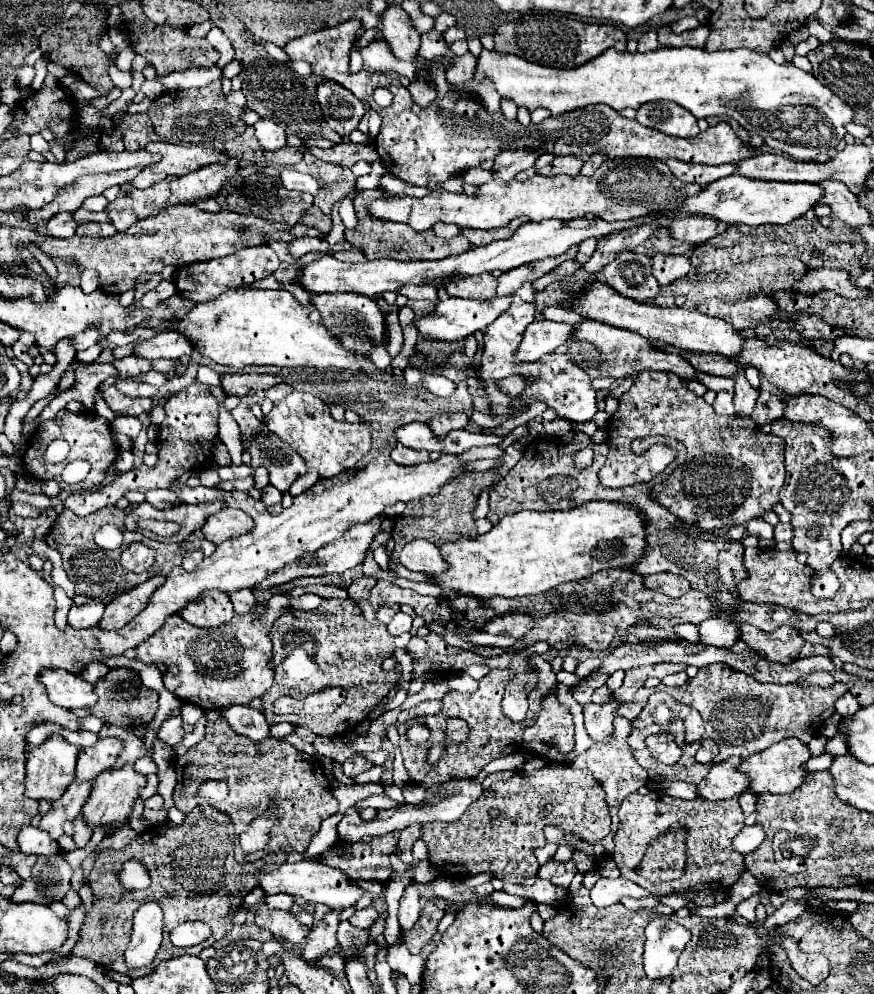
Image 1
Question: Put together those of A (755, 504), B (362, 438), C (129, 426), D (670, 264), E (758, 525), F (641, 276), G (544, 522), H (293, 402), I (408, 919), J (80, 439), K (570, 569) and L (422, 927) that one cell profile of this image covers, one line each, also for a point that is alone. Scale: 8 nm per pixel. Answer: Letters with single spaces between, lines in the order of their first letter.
A
B H
C
D
E
F
G K
I
J
L

